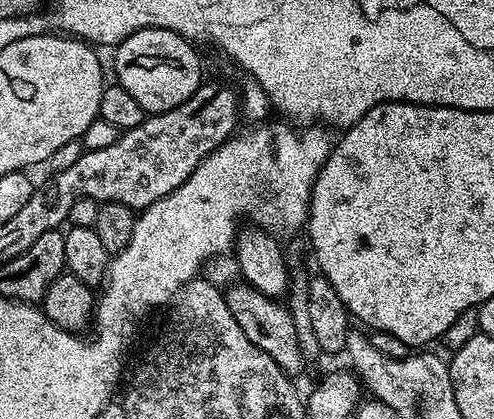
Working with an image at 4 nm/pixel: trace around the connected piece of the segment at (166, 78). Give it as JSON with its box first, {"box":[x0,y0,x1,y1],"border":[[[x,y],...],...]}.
{"box":[113,29,201,115],"border":[[[139,29],[116,44],[117,56],[113,59],[116,82],[127,89],[127,93],[131,93],[131,97],[135,97],[135,101],[139,101],[149,115],[175,109],[201,88],[201,59],[196,50],[198,48],[190,40],[171,29]]]}

